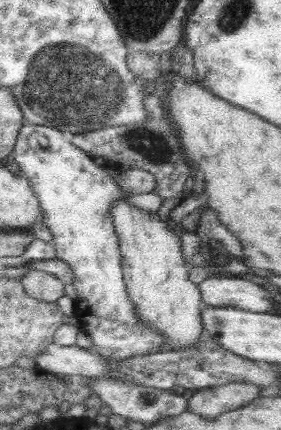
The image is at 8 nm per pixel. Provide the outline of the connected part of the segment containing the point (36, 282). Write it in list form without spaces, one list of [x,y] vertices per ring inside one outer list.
[[[28,269],[22,276],[20,284],[26,295],[44,303],[55,302],[64,295],[64,284],[44,271]]]

